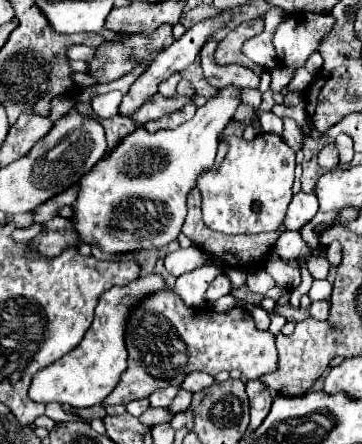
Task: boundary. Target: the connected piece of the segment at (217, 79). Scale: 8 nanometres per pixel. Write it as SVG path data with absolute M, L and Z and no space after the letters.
M209 39L203 49L201 49L201 67L205 73L205 79L209 81L209 85L221 89L225 85L237 85L237 87L251 87L257 89L259 87L259 77L241 65L217 65L213 61L213 51L215 51L217 41Z

